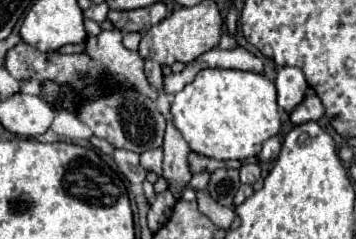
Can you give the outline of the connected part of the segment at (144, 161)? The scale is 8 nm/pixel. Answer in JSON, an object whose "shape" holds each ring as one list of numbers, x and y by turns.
{"shape":[[152,149,140,155,140,165,146,171,154,171,156,175,162,173,162,149]]}

